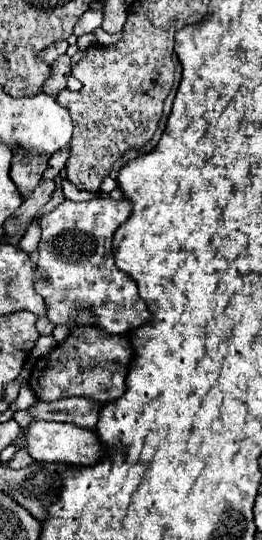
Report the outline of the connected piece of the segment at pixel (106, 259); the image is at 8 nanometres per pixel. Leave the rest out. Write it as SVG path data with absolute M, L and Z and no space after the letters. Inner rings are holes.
M100 196L88 202L70 202L64 200L60 206L56 206L52 212L44 214L40 218L40 242L38 242L38 272L40 280L36 280L36 292L46 302L46 316L54 326L66 326L70 330L78 328L78 314L88 310L94 318L94 326L110 332L110 334L126 334L134 328L142 326L148 318L148 306L138 296L136 282L128 278L126 272L118 270L112 258L112 234L120 224L128 220L132 212L132 204L128 200L112 200L108 196Z

